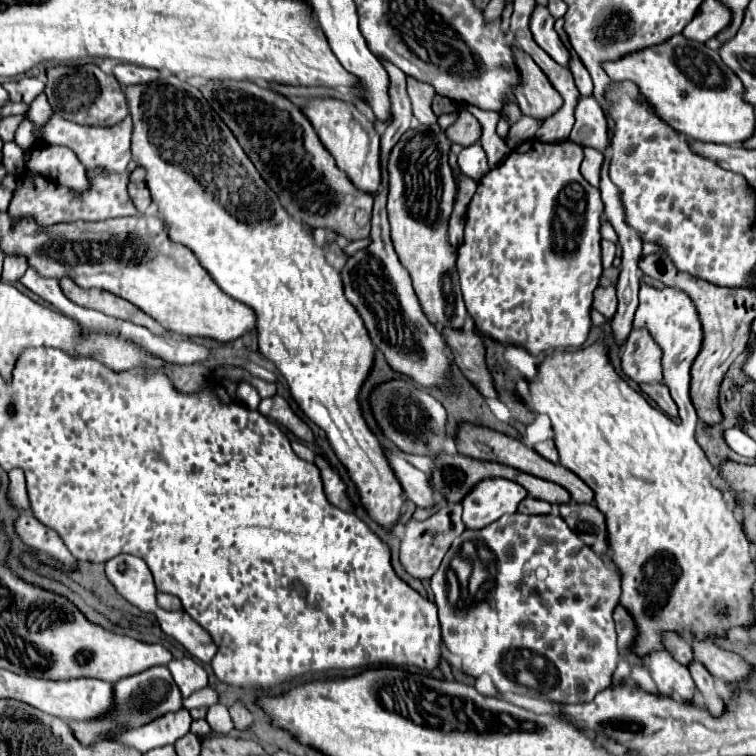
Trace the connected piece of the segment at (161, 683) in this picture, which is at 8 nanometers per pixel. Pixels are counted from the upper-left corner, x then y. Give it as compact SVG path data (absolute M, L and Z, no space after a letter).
M154 666L140 674L134 674L134 676L128 676L124 680L116 682L112 686L112 708L102 718L92 720L92 722L68 720L68 726L74 734L74 738L82 746L90 746L100 740L112 740L110 732L114 732L118 728L138 728L168 712L176 712L180 708L182 708L182 694L180 694L170 670L166 666Z

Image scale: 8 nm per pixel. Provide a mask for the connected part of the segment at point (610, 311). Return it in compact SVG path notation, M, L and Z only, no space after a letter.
M598 286L594 292L594 310L598 310L606 320L612 320L612 316L616 314L616 306L616 288Z

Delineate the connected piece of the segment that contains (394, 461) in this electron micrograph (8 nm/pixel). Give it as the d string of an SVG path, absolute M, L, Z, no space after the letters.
M388 454L388 460L406 492L406 496L418 506L418 508L434 508L436 500L434 494L430 492L430 484L426 480L426 474L416 470L402 454Z

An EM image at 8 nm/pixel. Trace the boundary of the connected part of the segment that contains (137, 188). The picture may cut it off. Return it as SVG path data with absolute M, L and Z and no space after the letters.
M140 182L140 184L130 184L130 198L132 198L132 202L136 204L136 208L140 210L140 214L144 214L146 208L150 206L150 202L152 202L150 192L148 192L148 188L146 188L144 182Z

